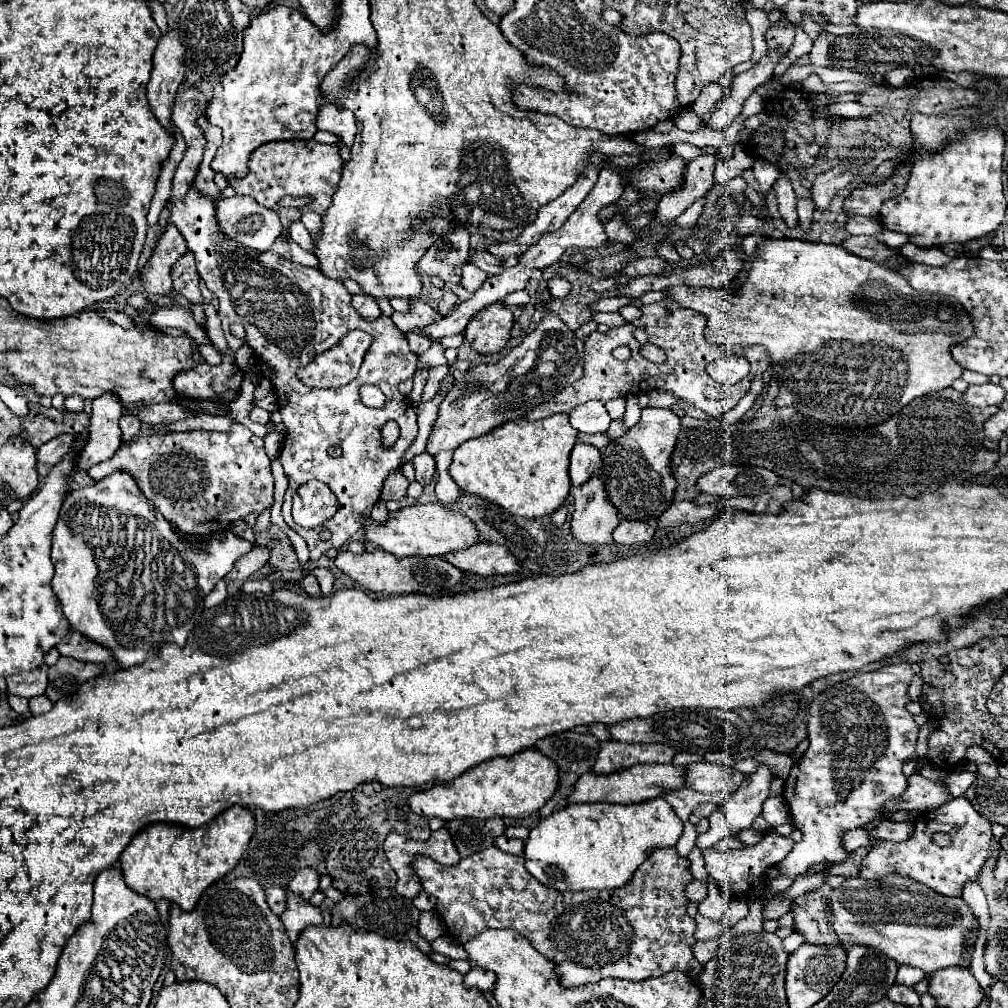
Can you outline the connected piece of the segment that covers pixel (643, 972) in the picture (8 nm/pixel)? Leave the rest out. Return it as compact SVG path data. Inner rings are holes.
M492 846L492 848L486 848L478 854L472 854L472 856L466 856L462 858L458 864L454 866L442 866L440 862L434 862L432 858L422 858L422 854L418 854L418 858L414 858L412 862L414 866L414 872L418 874L424 890L428 894L434 894L436 896L436 912L442 916L450 936L454 940L458 940L460 944L466 944L470 938L478 936L480 932L488 930L488 928L514 928L516 932L520 932L522 936L528 938L528 942L540 952L544 954L546 958L554 960L556 962L556 970L558 970L558 976L562 978L562 984L564 986L578 986L578 984L590 984L590 982L598 982L602 978L608 978L608 976L616 976L616 978L624 978L624 980L648 980L648 978L654 978L654 976L662 976L670 970L682 970L682 972L692 972L694 968L698 970L698 966L694 966L694 956L690 952L690 944L694 944L694 932L696 932L696 922L694 918L690 918L686 914L686 904L688 904L688 898L684 894L684 886L692 880L692 874L688 870L688 862L682 860L676 852L676 848L662 848L662 850L654 850L650 854L650 858L636 870L634 878L628 882L628 886L622 886L622 888L614 888L614 890L586 890L586 892L558 892L558 890L550 890L546 886L542 886L524 866L524 858L522 856L514 856L514 854L506 854L502 852L500 848Z

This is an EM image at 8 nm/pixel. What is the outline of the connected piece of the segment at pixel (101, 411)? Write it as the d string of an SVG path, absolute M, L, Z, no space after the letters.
M102 394L92 402L90 416L90 436L78 458L78 470L88 470L108 458L122 444L122 430L118 420L122 418L124 406L114 398L114 394Z

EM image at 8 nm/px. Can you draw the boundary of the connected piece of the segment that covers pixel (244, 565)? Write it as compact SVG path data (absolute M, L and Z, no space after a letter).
M256 546L252 552L242 556L232 572L226 576L226 580L248 580L254 572L258 572L262 566L266 566L270 560L270 546Z

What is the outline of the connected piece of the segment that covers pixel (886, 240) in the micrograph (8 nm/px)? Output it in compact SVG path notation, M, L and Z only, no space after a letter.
M884 230L884 236L880 238L882 244L886 244L888 248L894 248L894 250L898 250L900 246L904 246L908 240L910 240L910 236L900 234L900 232L890 232L890 230Z

